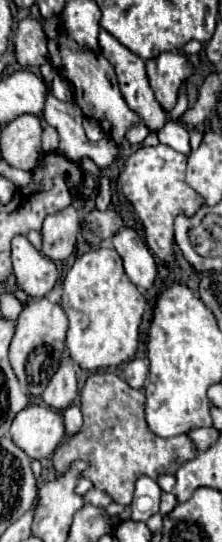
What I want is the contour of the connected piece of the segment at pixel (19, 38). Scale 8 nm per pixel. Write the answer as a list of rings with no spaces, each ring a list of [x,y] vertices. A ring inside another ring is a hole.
[[[24,18],[18,24],[16,32],[16,58],[18,64],[24,68],[38,68],[48,62],[48,48],[46,48],[46,34],[42,24],[34,18]]]

